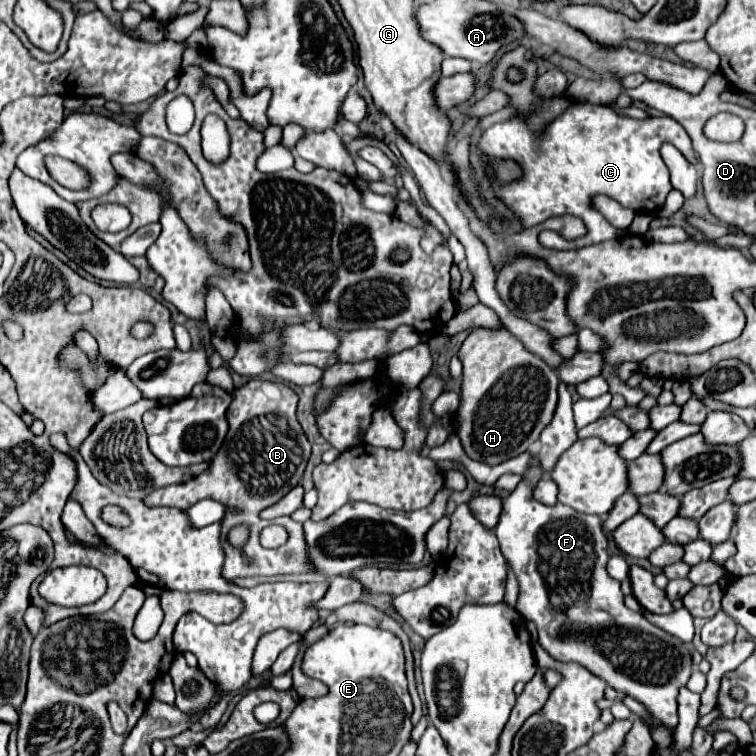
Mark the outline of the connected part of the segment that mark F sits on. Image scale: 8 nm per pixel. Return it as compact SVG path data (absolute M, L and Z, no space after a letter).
M534 460L532 466L530 466L530 470L528 470L528 474L526 474L526 478L524 478L524 480L518 484L518 488L504 500L502 514L500 514L500 522L498 522L496 528L494 528L494 532L496 532L496 536L498 536L498 542L500 542L500 550L502 550L504 558L510 562L510 566L512 566L516 578L518 578L520 594L518 594L516 610L518 610L526 620L532 620L532 622L536 624L536 628L538 628L538 640L540 640L542 648L544 648L552 658L556 658L556 660L560 660L560 662L576 662L576 664L588 668L594 676L602 678L602 680L604 680L608 686L612 686L616 692L628 694L628 696L632 696L634 700L638 700L638 702L646 708L646 712L648 712L648 716L650 716L648 720L642 718L642 722L644 722L646 726L666 726L670 732L674 732L676 726L678 726L676 696L678 696L678 690L680 690L682 686L686 686L686 682L688 682L688 678L690 678L690 674L692 674L692 656L690 656L688 646L682 644L678 638L670 636L668 632L662 632L662 628L650 624L650 622L644 618L644 614L632 612L632 610L628 610L628 608L624 606L624 594L622 594L622 590L620 590L620 582L612 580L612 578L608 576L608 572L606 572L608 552L606 552L606 536L604 536L602 526L600 526L602 520L600 520L598 516L580 514L580 512L576 512L576 510L572 510L572 508L568 508L568 506L564 506L564 504L560 504L560 502L558 502L556 506L544 506L544 504L536 502L536 500L532 498L532 488L534 488L534 484L536 484L538 480L540 480L540 468L538 468L538 462Z

